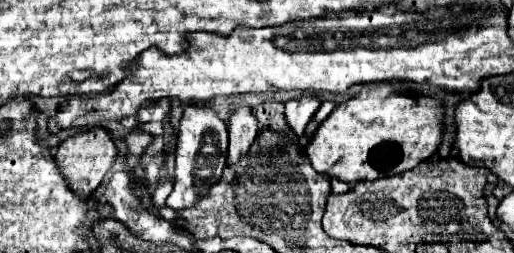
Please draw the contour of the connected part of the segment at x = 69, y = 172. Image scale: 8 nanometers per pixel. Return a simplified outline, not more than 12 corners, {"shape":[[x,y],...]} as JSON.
{"shape":[[101,128],[67,138],[55,164],[75,196],[103,182],[117,148]]}

